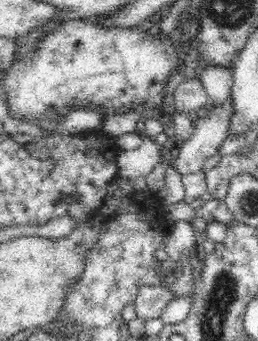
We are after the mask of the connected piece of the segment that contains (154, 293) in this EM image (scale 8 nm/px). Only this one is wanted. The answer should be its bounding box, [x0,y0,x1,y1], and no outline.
[134,284,174,321]

